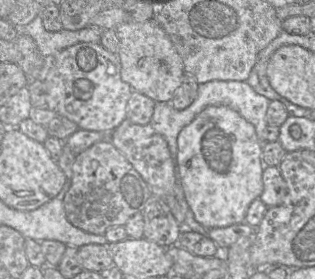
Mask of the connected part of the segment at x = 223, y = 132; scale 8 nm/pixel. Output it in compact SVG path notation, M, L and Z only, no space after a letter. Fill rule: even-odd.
M208 106L201 111L195 119L185 126L178 135L178 153L177 153L177 165L178 176L181 180L183 191L186 201L190 206L195 219L204 227L227 227L232 224L239 224L245 222L245 216L250 204L259 198L263 192L263 170L264 164L262 161L263 143L258 139L255 127L245 120L238 112L227 106Z

